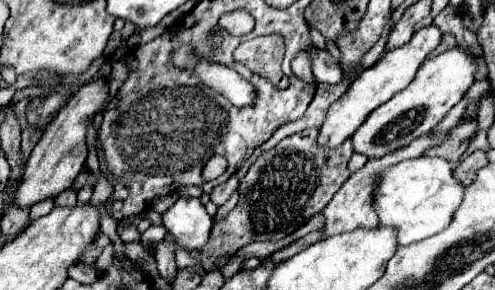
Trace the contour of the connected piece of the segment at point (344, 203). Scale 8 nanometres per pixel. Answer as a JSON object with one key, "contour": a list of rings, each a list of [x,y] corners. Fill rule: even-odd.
{"contour":[[[436,133],[434,137],[422,135],[422,137],[414,139],[408,147],[402,147],[402,149],[398,149],[398,151],[394,151],[394,153],[388,153],[388,155],[382,157],[382,159],[370,159],[360,171],[352,173],[350,179],[338,189],[338,193],[334,195],[334,199],[332,199],[332,201],[326,205],[326,209],[322,211],[322,213],[324,213],[324,219],[326,219],[324,229],[322,229],[324,239],[326,239],[326,237],[332,237],[332,235],[338,235],[338,233],[354,231],[354,229],[358,229],[358,227],[364,227],[364,229],[376,227],[376,225],[378,225],[378,217],[376,217],[376,213],[374,213],[374,203],[372,203],[372,201],[374,201],[372,195],[374,195],[374,185],[376,185],[376,183],[374,183],[376,173],[380,173],[382,169],[386,169],[386,167],[390,167],[390,165],[396,165],[398,161],[414,159],[414,157],[424,155],[424,151],[426,151],[428,147],[434,147],[434,145],[438,145],[440,141],[444,141],[446,135],[448,135],[448,133]]]}

